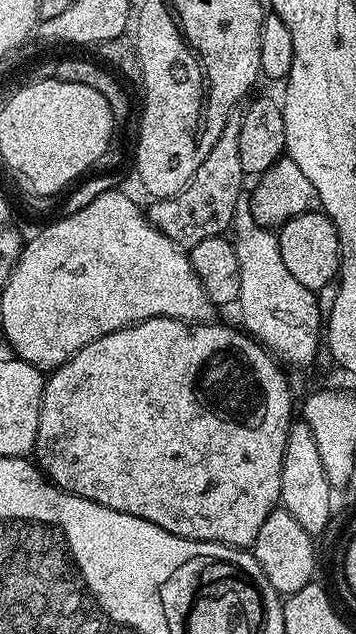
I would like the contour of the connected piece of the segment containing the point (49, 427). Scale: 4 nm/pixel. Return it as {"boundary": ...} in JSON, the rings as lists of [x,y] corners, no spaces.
{"boundary":[[[157,317],[156,319],[146,319],[140,323],[134,323],[131,327],[123,327],[120,331],[109,333],[105,337],[101,337],[97,341],[93,341],[89,345],[85,345],[71,359],[67,359],[59,367],[54,368],[46,376],[43,384],[43,400],[41,401],[41,413],[39,414],[39,424],[37,425],[37,441],[35,442],[35,450],[33,452],[34,462],[40,471],[63,491],[73,493],[77,497],[85,497],[89,501],[93,501],[97,505],[105,505],[109,509],[113,509],[117,513],[129,513],[133,517],[141,517],[145,521],[149,521],[153,525],[157,525],[161,529],[165,529],[169,533],[181,536],[182,539],[196,539],[202,543],[224,543],[227,547],[238,547],[240,549],[254,548],[257,541],[257,532],[261,529],[262,522],[271,511],[276,510],[279,503],[279,490],[281,489],[281,461],[285,457],[285,441],[287,434],[293,422],[291,416],[291,387],[287,384],[287,379],[283,376],[280,364],[277,362],[276,356],[263,345],[263,343],[252,338],[247,331],[240,329],[238,326],[226,327],[220,321],[212,321],[209,323],[189,323],[185,319],[170,319],[169,317]]]}

